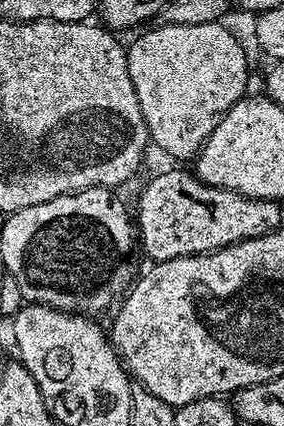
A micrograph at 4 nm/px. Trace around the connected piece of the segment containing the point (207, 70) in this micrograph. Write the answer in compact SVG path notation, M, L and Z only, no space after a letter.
M212 22L211 24L183 24L182 26L171 26L168 24L157 24L154 30L149 30L146 34L141 34L133 43L128 43L127 68L131 72L131 84L135 84L135 96L139 96L139 108L143 112L143 120L149 129L149 137L154 147L158 146L165 154L170 154L173 158L192 159L201 145L209 139L211 132L219 124L219 120L230 108L237 103L240 98L246 97L247 90L245 85L249 82L249 62L245 59L245 50L241 47L241 42L225 27L221 22Z

